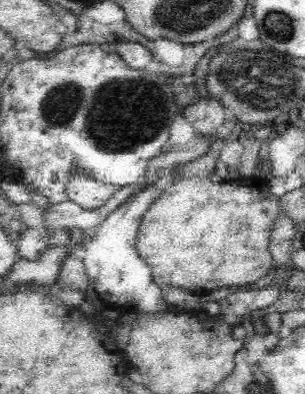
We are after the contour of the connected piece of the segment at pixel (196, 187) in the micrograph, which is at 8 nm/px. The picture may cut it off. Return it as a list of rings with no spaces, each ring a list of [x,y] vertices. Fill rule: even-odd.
[[[178,176],[163,185],[163,191],[143,213],[136,251],[152,268],[156,284],[180,286],[201,296],[228,286],[242,288],[258,282],[273,269],[268,236],[279,210],[279,197],[270,194],[268,178],[254,177],[252,182],[242,184],[238,180],[219,182],[214,177]]]

